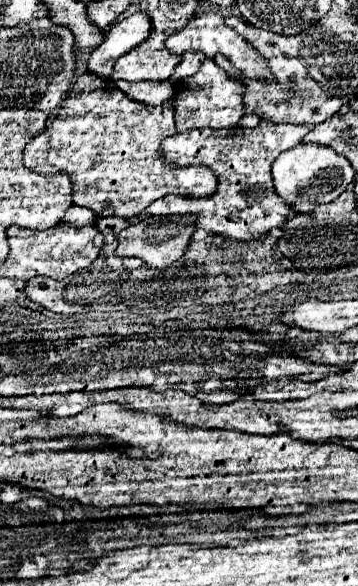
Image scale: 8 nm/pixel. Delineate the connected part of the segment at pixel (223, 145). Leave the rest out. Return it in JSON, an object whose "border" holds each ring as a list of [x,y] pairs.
{"border":[[[260,121],[254,129],[196,129],[166,137],[160,145],[166,163],[176,165],[176,161],[202,161],[202,165],[208,165],[216,173],[218,189],[210,197],[166,195],[148,205],[148,209],[144,209],[132,221],[144,219],[146,215],[196,213],[198,229],[208,229],[216,235],[236,241],[258,239],[272,227],[282,227],[294,215],[294,211],[274,193],[272,163],[282,151],[298,145],[310,129],[312,125]]]}

